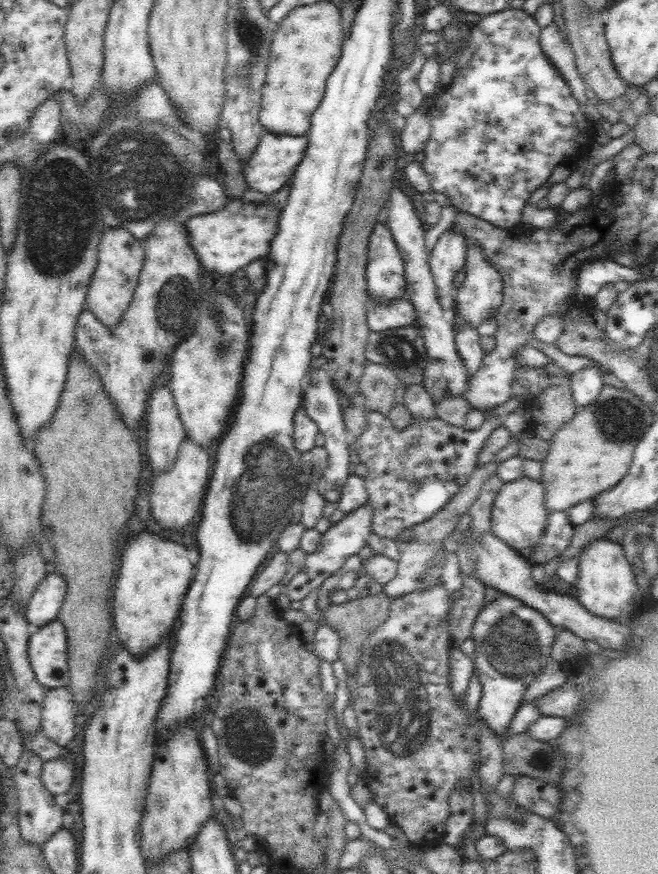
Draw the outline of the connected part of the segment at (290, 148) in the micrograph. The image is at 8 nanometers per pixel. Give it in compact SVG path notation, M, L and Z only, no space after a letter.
M277 133L264 134L258 146L254 149L254 154L248 157L246 165L243 166L243 176L246 180L247 188L257 190L262 194L272 195L285 184L289 184L298 163L304 157L307 146L306 136L292 137Z

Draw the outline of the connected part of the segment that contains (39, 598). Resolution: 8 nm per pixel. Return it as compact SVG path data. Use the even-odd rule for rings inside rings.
M50 569L30 597L25 612L28 622L41 627L56 620L66 598L66 592L66 579L62 574Z

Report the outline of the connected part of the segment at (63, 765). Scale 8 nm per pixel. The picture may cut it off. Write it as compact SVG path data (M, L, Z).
M66 754L64 758L44 761L40 779L53 794L69 793L74 780L74 757Z

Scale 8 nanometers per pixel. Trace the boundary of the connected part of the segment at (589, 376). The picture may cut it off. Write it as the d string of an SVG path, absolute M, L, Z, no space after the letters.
M599 366L582 368L571 376L573 398L577 408L585 408L594 403L603 387L603 372Z

